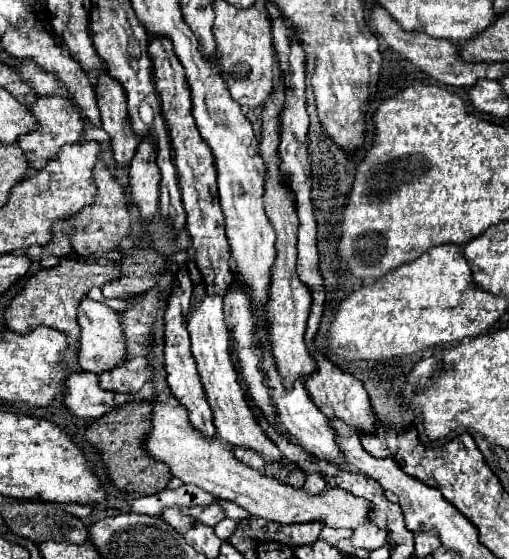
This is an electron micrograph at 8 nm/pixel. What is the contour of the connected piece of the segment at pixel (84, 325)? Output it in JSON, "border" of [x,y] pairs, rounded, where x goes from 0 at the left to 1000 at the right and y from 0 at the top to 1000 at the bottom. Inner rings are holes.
{"border":[[[167,531],[155,546],[155,581],[159,581],[159,603],[155,603],[155,653],[187,671],[210,667],[234,653],[246,649],[250,639],[250,603],[246,589],[238,585],[234,560],[214,553],[206,542],[191,542],[175,531]]]}

